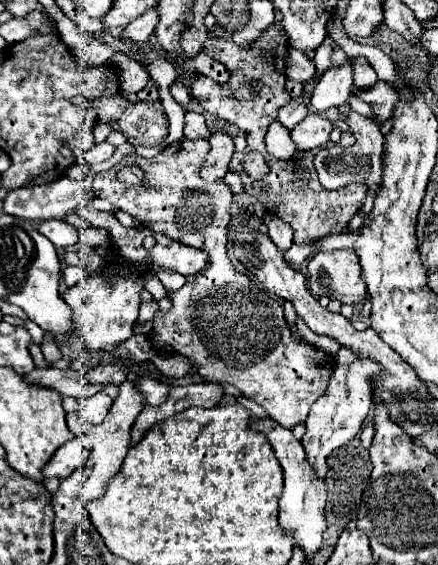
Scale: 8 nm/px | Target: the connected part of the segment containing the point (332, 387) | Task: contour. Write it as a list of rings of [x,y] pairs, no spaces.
[[[355,361],[351,365],[337,365],[331,373],[331,381],[325,393],[311,407],[305,421],[305,435],[301,443],[305,447],[305,459],[315,469],[319,479],[325,479],[327,473],[327,455],[347,445],[359,431],[363,429],[363,421],[371,409],[371,393],[373,393],[373,377],[379,373],[379,365],[375,361]]]

